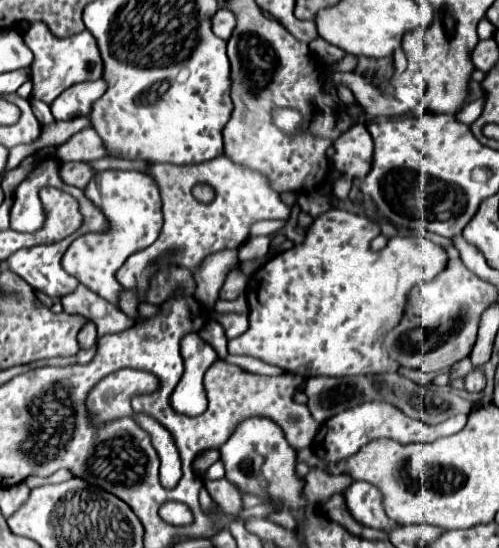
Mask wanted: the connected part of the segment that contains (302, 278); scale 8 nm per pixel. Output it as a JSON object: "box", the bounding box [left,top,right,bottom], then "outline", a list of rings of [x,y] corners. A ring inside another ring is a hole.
{"box":[228,209,448,379],"outline":[[[330,209],[320,215],[310,225],[306,239],[300,245],[274,255],[248,279],[246,299],[250,309],[250,327],[246,333],[228,341],[228,353],[256,357],[304,379],[316,375],[346,377],[396,371],[396,365],[388,361],[380,347],[380,337],[384,331],[390,331],[400,323],[408,291],[416,283],[432,281],[446,267],[448,255],[442,247],[420,235],[396,235],[382,251],[370,251],[370,241],[374,237],[378,237],[378,225],[362,215],[354,215],[344,209]]]}

